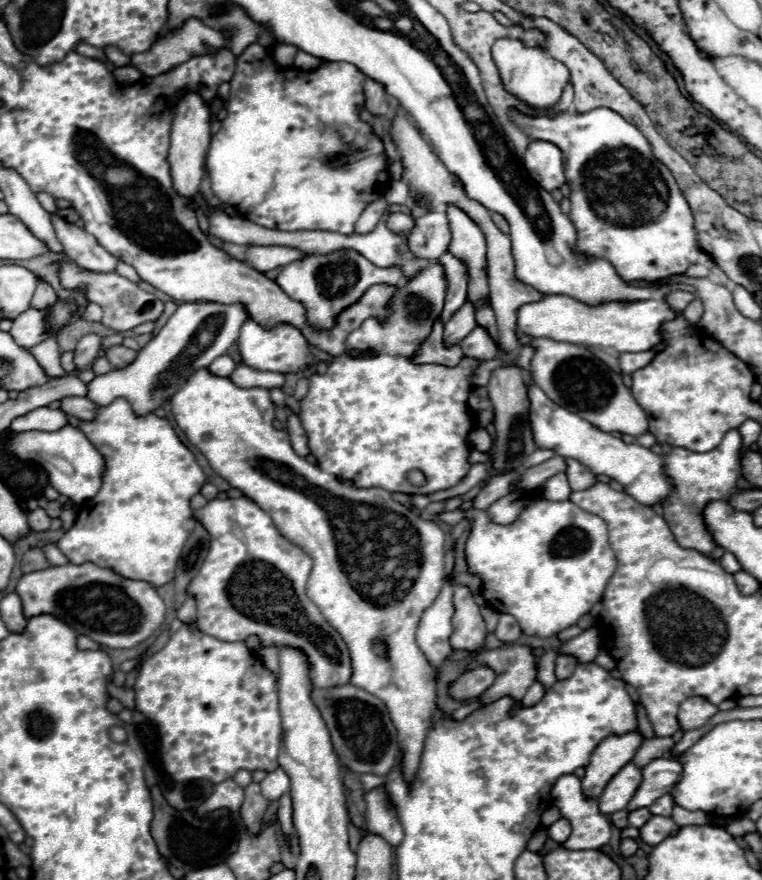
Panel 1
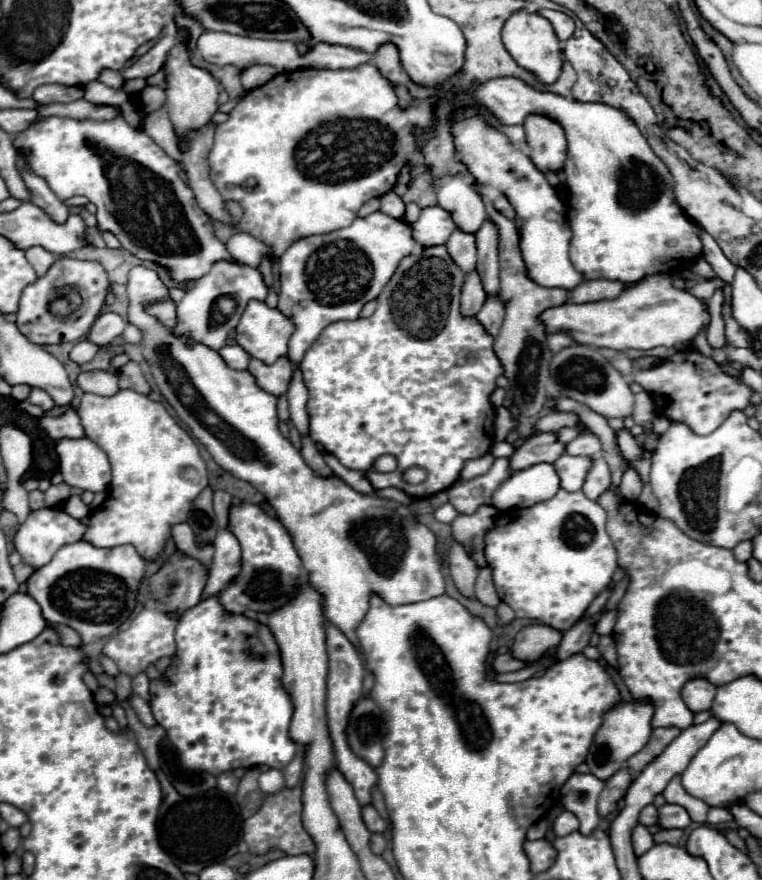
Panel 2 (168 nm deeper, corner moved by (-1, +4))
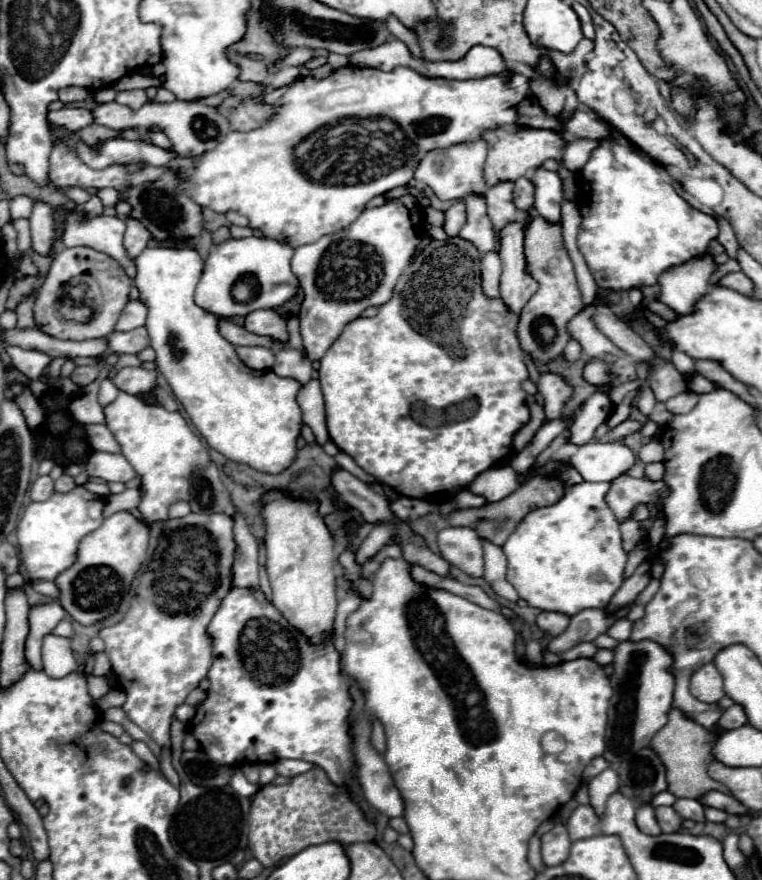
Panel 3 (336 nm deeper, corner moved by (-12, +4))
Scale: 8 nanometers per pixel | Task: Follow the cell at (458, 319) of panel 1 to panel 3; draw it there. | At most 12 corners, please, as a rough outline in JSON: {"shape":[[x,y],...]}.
{"shape":[[498,251],[482,255],[482,289],[500,297],[502,263]]}

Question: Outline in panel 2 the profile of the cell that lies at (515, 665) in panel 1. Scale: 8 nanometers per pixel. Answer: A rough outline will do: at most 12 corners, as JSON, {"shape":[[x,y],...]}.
{"shape":[[545,625],[523,627],[511,653],[533,665],[559,645],[563,633]]}

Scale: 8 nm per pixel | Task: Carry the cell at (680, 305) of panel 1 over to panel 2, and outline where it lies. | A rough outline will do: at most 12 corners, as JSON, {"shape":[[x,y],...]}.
{"shape":[[721,279],[699,281],[689,287],[689,293],[703,301],[723,287]]}

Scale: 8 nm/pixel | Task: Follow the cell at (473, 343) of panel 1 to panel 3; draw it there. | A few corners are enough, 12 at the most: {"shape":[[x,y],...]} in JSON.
{"shape":[[520,221],[500,229],[500,297],[512,313],[528,303],[538,283],[528,273]]}

